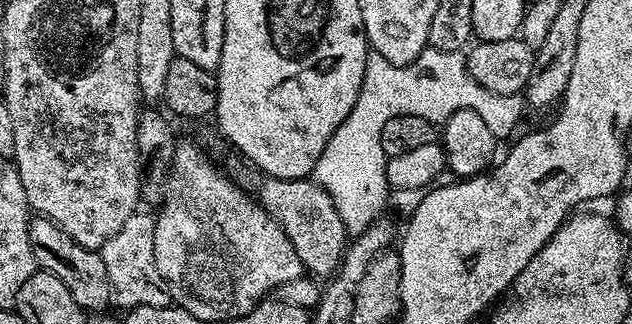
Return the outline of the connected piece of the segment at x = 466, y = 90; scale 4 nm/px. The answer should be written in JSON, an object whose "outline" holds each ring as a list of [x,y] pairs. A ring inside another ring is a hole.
{"outline":[[[426,48],[410,64],[395,66],[386,60],[386,56],[372,52],[369,53],[365,62],[358,100],[350,116],[346,116],[346,120],[338,124],[334,136],[330,136],[326,148],[322,148],[322,156],[318,156],[318,164],[312,169],[311,177],[328,193],[330,200],[334,200],[334,208],[338,208],[338,216],[342,216],[345,231],[355,236],[364,231],[375,218],[385,213],[384,205],[388,202],[388,194],[390,195],[390,187],[383,167],[386,159],[380,143],[382,128],[386,120],[394,116],[422,116],[422,120],[430,120],[433,124],[443,124],[454,112],[469,110],[478,112],[478,116],[482,116],[482,120],[486,120],[488,126],[499,128],[499,126],[511,124],[512,110],[525,109],[525,106],[526,99],[523,93],[499,94],[490,92],[490,88],[482,88],[482,84],[478,84],[478,80],[470,76],[468,63],[463,53]]]}

